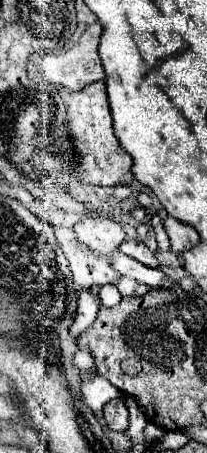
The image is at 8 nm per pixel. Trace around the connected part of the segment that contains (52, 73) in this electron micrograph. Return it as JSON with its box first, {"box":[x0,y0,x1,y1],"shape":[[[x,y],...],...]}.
{"box":[27,21,105,153],"shape":[[[97,21],[91,23],[77,42],[72,41],[73,35],[71,35],[71,39],[69,37],[61,37],[61,31],[49,31],[49,33],[55,33],[55,37],[49,38],[49,47],[31,53],[29,59],[27,59],[27,79],[31,83],[35,83],[41,89],[43,95],[51,95],[53,105],[55,105],[53,121],[58,122],[51,123],[51,127],[47,129],[45,143],[47,141],[55,143],[59,153],[71,153],[71,142],[62,140],[67,137],[69,126],[68,122],[63,122],[67,121],[67,107],[65,107],[63,99],[61,99],[59,87],[67,87],[67,89],[77,91],[77,89],[83,89],[87,83],[105,79],[103,65],[101,65],[101,59],[99,59],[99,53],[97,53],[97,45],[99,45],[99,37],[101,37],[101,25]]]}

